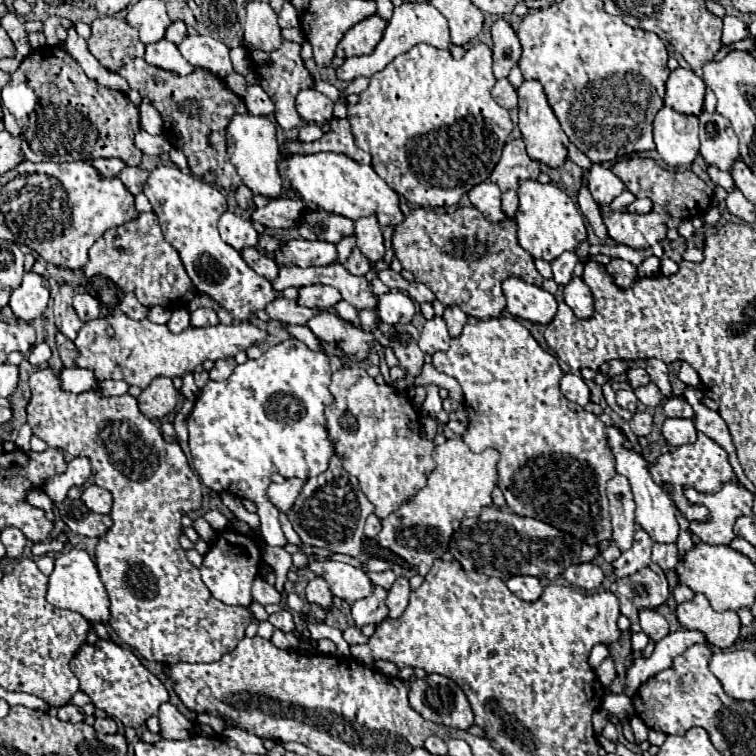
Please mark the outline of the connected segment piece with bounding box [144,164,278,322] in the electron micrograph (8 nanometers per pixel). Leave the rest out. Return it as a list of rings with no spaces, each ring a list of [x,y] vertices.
[[[160,164],[150,172],[144,194],[160,220],[166,240],[178,250],[196,290],[208,294],[214,302],[226,308],[234,320],[250,320],[258,310],[264,310],[278,298],[272,284],[264,276],[258,276],[242,260],[240,252],[220,238],[216,222],[228,210],[226,198],[220,194],[220,190],[194,178],[192,174],[180,172],[176,166]]]

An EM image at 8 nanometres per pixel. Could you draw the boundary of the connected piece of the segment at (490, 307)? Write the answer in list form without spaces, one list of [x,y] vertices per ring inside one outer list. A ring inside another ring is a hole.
[[[472,206],[456,208],[452,214],[416,208],[394,228],[392,250],[402,268],[412,272],[416,282],[432,288],[444,306],[458,304],[468,316],[486,320],[498,318],[506,308],[500,288],[506,278],[520,278],[534,286],[542,286],[544,282],[534,268],[534,258],[518,244],[516,230],[514,220],[492,224]]]

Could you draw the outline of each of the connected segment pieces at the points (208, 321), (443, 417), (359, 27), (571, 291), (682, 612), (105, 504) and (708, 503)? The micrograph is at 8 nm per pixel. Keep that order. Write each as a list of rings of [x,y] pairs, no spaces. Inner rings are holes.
[[[198,308],[190,312],[190,326],[202,328],[202,326],[214,326],[214,324],[218,324],[218,316],[212,308]]]
[[[432,384],[426,385],[425,388],[427,390],[427,395],[422,404],[422,408],[437,421],[447,424],[449,421],[449,414],[443,410],[439,388]]]
[[[376,14],[358,22],[346,32],[346,36],[338,44],[336,56],[346,59],[352,56],[372,54],[384,34],[384,28],[386,28],[386,22]]]
[[[574,278],[568,286],[564,286],[564,302],[572,308],[572,312],[586,320],[594,314],[594,300],[590,288],[584,284],[582,278]]]
[[[696,594],[690,602],[678,604],[676,614],[682,626],[702,632],[706,640],[716,648],[730,648],[740,636],[738,614],[732,610],[726,610],[722,614],[714,612],[708,598],[702,594]]]
[[[92,484],[92,486],[86,486],[86,490],[84,490],[84,494],[82,494],[82,502],[84,502],[90,510],[94,510],[94,512],[98,512],[98,514],[110,514],[112,494],[110,494],[108,490]]]
[[[724,484],[716,494],[700,494],[686,488],[686,498],[690,502],[704,504],[710,510],[710,520],[690,524],[690,532],[712,546],[730,544],[734,540],[734,520],[748,516],[754,502],[754,494],[738,484]]]

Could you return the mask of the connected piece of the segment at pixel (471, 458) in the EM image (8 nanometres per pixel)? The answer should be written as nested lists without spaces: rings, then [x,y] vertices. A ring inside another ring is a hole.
[[[452,438],[436,446],[432,458],[436,468],[426,474],[426,486],[402,502],[396,512],[386,516],[386,520],[382,520],[382,530],[376,536],[380,546],[392,548],[392,552],[398,556],[416,560],[414,564],[420,568],[422,578],[432,568],[432,562],[448,550],[448,542],[456,530],[456,524],[460,524],[462,518],[478,516],[484,506],[492,504],[490,494],[498,480],[498,452],[492,448],[474,454],[462,438]]]

